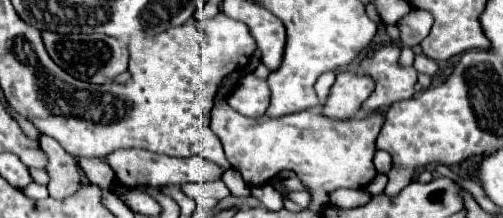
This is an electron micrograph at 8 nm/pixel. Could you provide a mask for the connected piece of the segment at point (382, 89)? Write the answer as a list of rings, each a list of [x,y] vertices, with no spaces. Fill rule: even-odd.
[[[388,43],[380,49],[374,49],[360,61],[364,75],[372,77],[376,87],[372,95],[364,101],[362,109],[366,113],[376,113],[390,107],[396,101],[410,99],[414,95],[414,85],[418,81],[418,71],[408,65],[400,65],[400,45]]]

